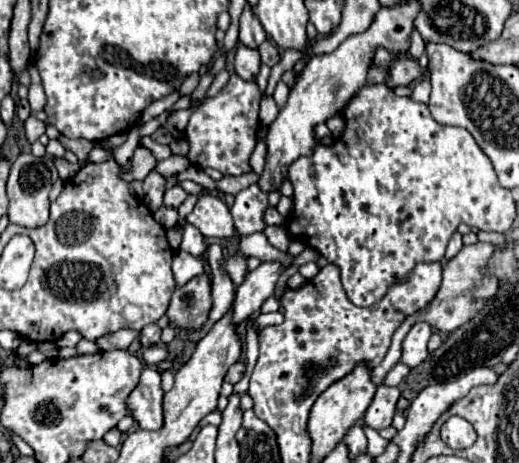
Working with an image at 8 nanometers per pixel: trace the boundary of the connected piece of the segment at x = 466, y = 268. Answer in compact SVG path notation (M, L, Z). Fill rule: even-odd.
M491 243L463 245L463 249L451 261L447 261L447 265L443 269L443 283L441 283L435 299L425 309L421 309L421 311L417 311L413 315L407 315L405 321L395 331L393 343L391 343L391 347L389 347L383 363L377 365L375 371L373 371L375 385L381 385L385 373L399 361L399 357L401 357L401 341L405 339L405 335L409 333L409 329L415 323L427 321L431 327L435 327L435 329L439 327L439 331L455 331L457 327L461 327L463 323L467 323L471 317L475 317L477 311L485 305L485 301L495 295L495 291L497 291L497 279L495 277L487 277L487 275L481 273L481 269L487 267L487 261L493 255L493 251L495 251L495 245L491 245ZM473 299L475 299L475 303L473 303Z

